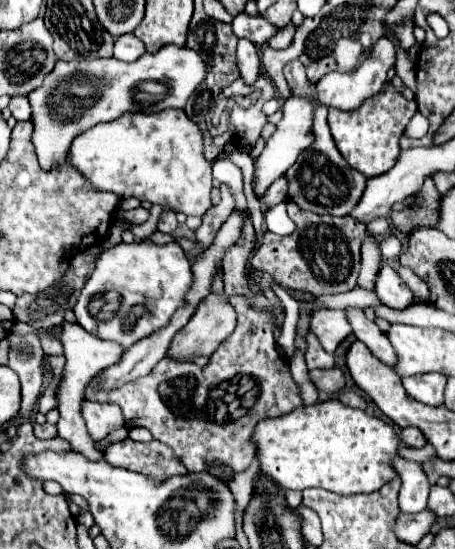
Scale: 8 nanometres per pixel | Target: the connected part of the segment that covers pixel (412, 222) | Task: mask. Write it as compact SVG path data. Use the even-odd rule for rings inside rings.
M424 178L424 184L420 188L420 192L416 192L412 196L414 204L404 208L404 210L396 210L390 214L392 222L396 224L398 230L402 232L410 232L412 228L420 228L420 226L436 226L436 208L438 208L438 190L434 188L432 178Z

